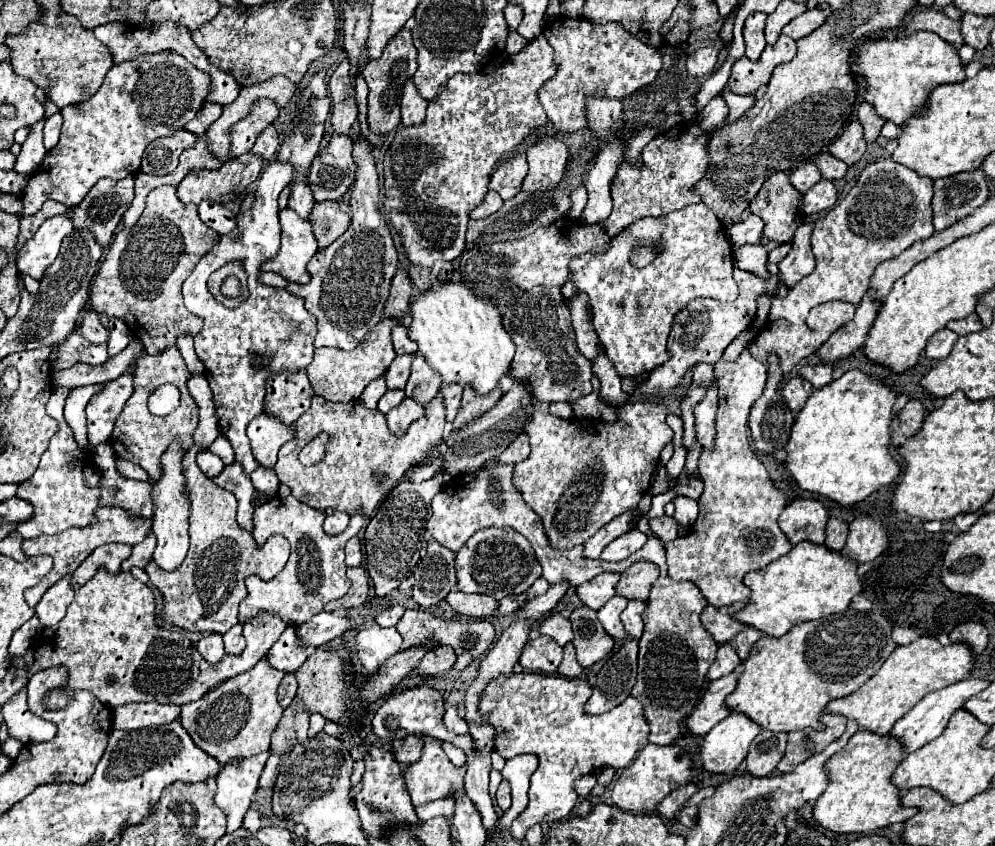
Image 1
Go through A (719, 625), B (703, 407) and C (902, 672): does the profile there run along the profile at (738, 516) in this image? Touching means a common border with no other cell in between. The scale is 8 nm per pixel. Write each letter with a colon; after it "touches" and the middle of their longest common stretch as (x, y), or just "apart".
A: touches (726, 605)
B: touches (715, 433)
C: apart

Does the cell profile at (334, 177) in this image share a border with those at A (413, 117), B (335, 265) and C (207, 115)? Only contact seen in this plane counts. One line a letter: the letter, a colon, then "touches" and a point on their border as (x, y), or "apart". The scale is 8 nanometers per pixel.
A: apart
B: touches (355, 165)
C: apart

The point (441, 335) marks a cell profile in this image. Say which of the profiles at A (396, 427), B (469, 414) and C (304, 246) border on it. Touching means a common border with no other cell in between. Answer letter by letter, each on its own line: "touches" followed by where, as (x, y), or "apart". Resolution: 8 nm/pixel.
A: apart
B: touches (476, 392)
C: apart

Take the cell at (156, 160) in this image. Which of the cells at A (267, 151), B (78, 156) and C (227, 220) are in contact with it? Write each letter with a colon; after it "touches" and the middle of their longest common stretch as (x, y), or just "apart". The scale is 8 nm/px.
A: apart
B: touches (155, 139)
C: apart

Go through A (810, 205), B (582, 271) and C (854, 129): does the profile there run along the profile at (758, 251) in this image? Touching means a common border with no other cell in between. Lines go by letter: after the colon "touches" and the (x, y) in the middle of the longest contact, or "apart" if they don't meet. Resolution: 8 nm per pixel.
A: apart
B: touches (733, 257)
C: apart

